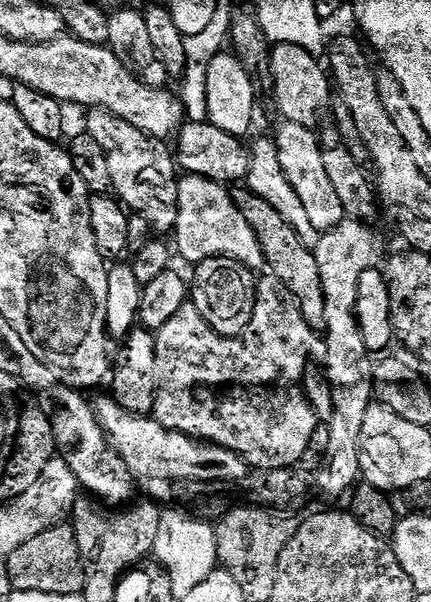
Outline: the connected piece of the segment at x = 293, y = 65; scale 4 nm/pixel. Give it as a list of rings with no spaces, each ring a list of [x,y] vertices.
[[[303,45],[271,46],[272,59],[272,93],[276,96],[276,109],[283,120],[290,124],[301,124],[311,130],[317,128],[320,116],[328,109],[332,97],[334,101],[334,85],[330,80],[327,68],[320,66],[311,48]]]

